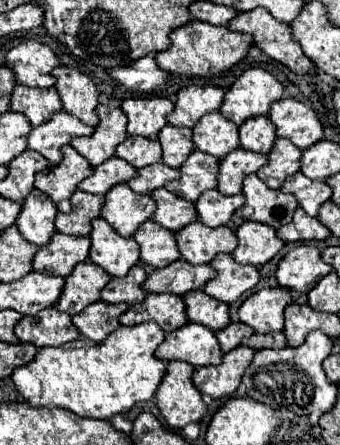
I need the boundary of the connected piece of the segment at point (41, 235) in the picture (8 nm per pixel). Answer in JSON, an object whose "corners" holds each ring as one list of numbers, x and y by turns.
{"corners":[[34,189,22,205,22,213,16,219,16,227,34,245,48,245,56,233,54,219,58,215,56,205,42,191]]}

